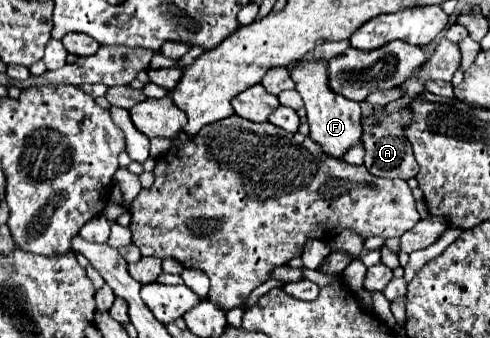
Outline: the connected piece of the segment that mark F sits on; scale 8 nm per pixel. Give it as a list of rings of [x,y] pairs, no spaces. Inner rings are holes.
[[[308,60],[292,70],[292,80],[296,82],[296,90],[300,92],[306,108],[306,118],[310,126],[310,138],[322,146],[324,154],[330,158],[342,158],[350,148],[358,146],[362,140],[360,132],[360,118],[362,110],[360,104],[352,100],[344,100],[344,96],[336,96],[334,92],[328,92],[328,64]]]

